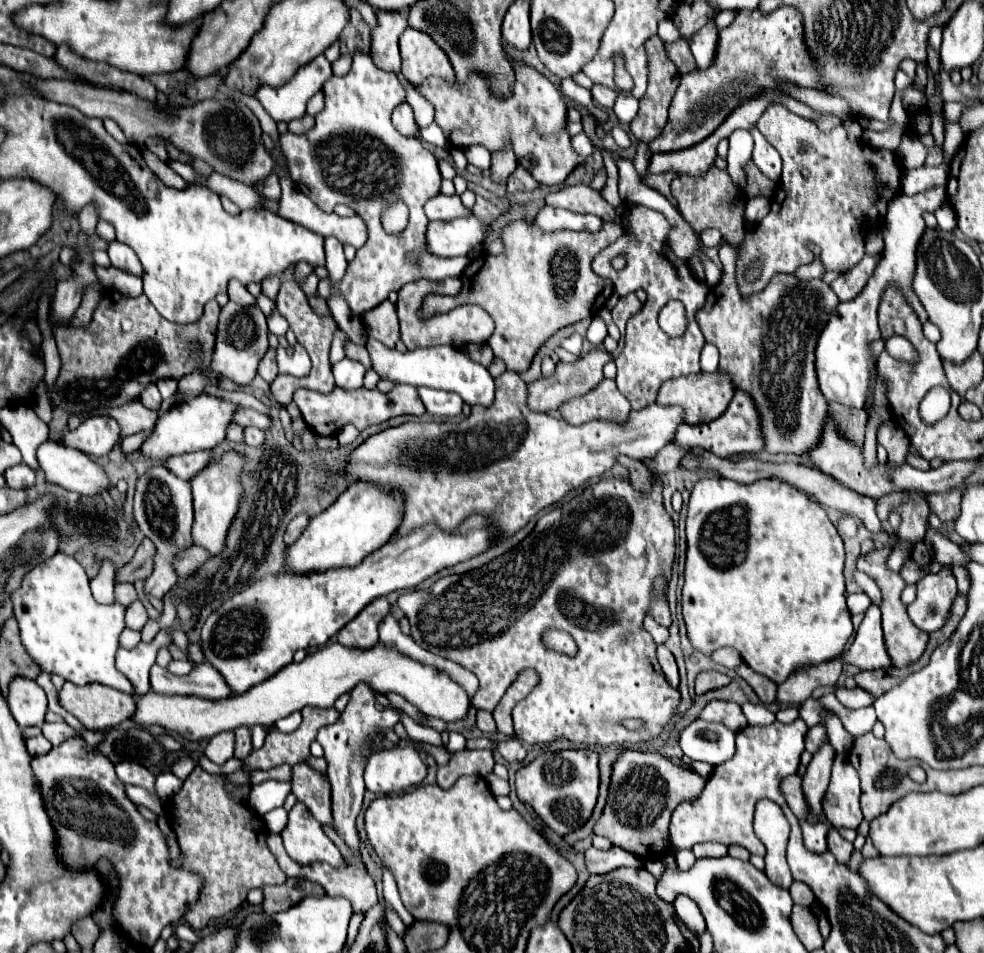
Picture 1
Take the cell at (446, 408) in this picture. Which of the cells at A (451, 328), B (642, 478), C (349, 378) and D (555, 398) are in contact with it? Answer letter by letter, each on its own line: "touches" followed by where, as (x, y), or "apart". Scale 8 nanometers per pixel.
A: apart
B: apart
C: apart
D: apart

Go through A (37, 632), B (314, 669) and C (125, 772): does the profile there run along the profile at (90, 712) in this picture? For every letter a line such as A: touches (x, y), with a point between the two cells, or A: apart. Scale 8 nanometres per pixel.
A: touches (100, 683)
B: touches (135, 708)
C: apart

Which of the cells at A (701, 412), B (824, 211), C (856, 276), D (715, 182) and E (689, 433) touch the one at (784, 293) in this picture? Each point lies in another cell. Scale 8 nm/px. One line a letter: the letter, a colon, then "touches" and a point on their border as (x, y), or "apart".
A: touches (730, 377)
B: touches (757, 292)
C: touches (835, 293)
D: touches (729, 243)
E: touches (758, 412)

